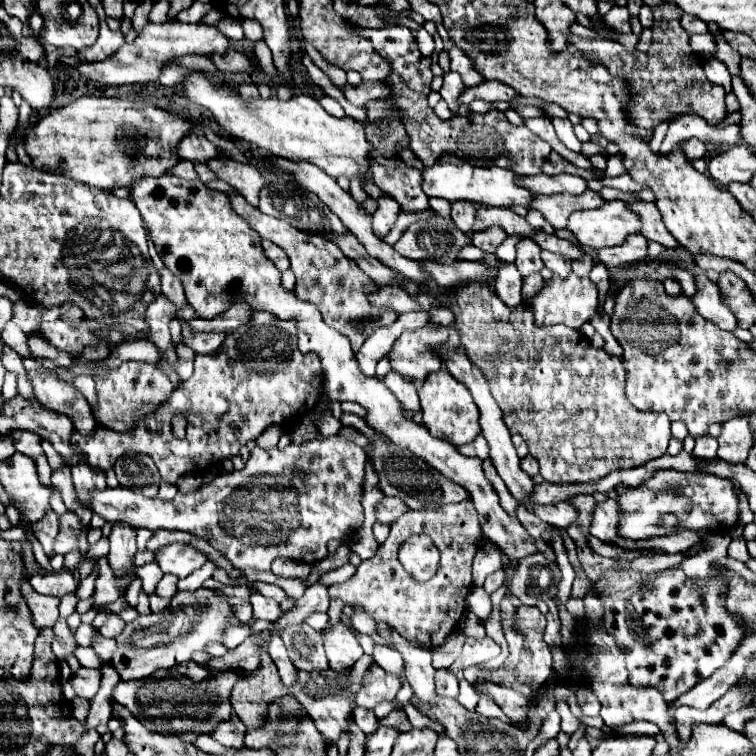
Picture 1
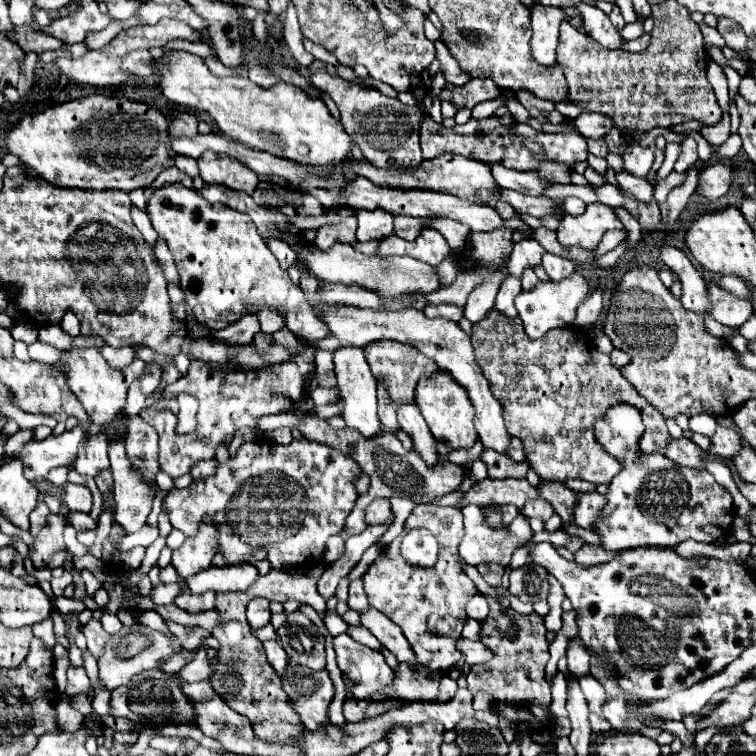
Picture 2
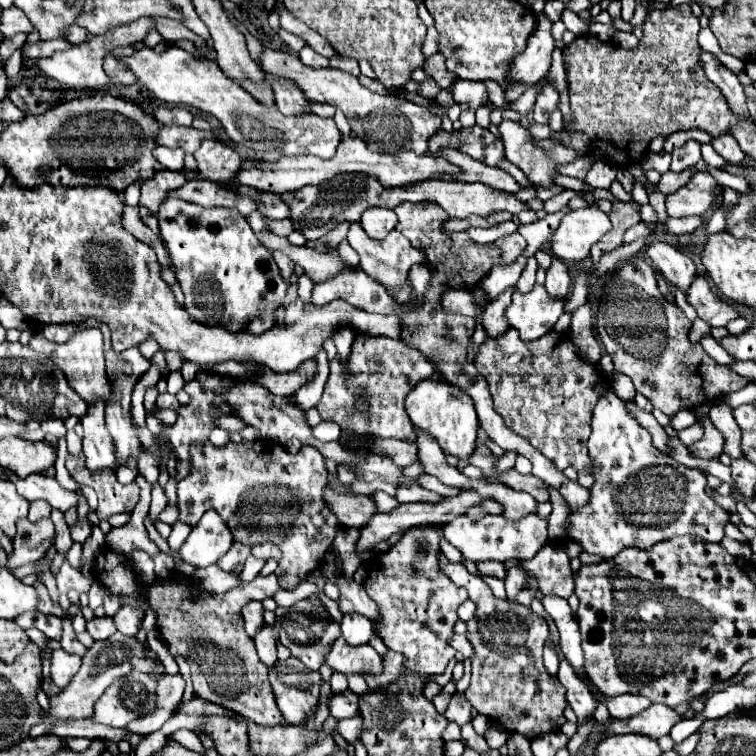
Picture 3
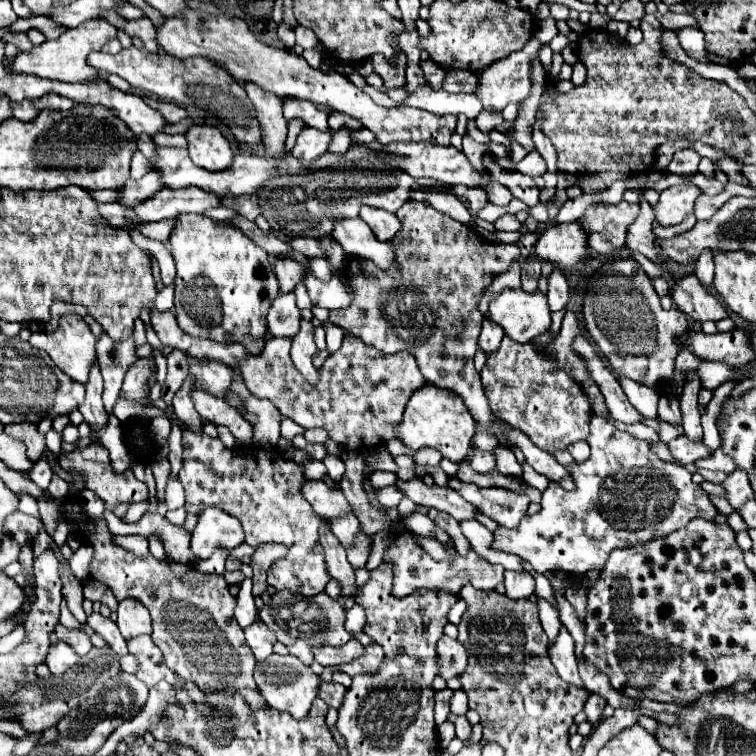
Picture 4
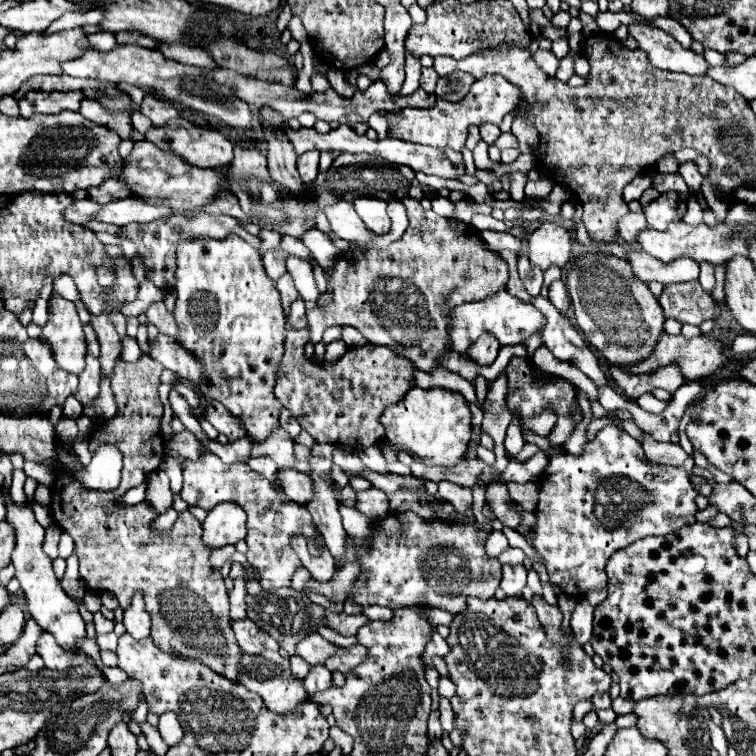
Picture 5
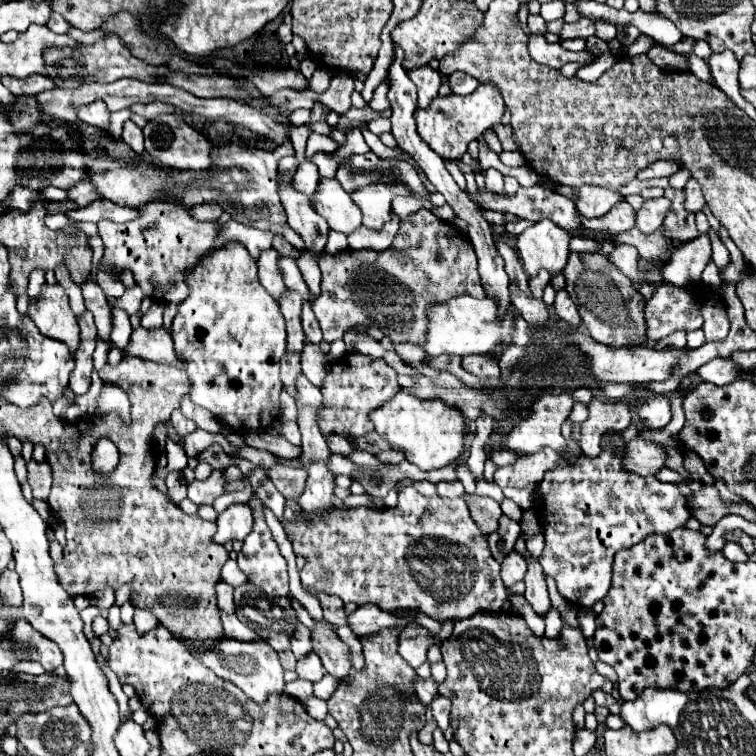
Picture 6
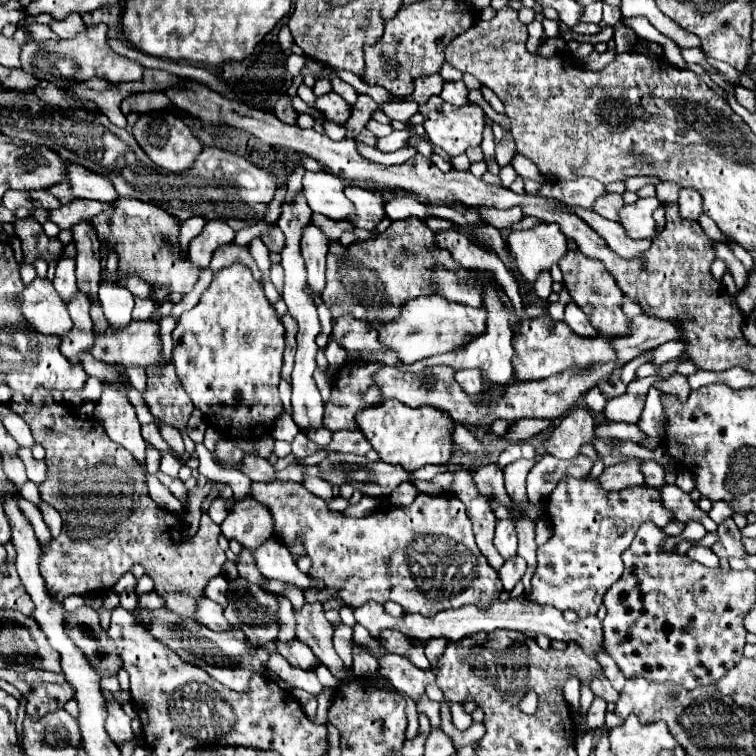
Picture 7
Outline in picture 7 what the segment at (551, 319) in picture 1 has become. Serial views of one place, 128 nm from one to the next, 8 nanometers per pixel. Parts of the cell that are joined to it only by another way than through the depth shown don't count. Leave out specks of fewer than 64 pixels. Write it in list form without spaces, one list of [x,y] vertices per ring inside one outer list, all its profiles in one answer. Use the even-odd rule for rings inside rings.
[[[420,296],[404,304],[400,316],[394,322],[390,324],[378,322],[372,326],[378,330],[380,342],[394,350],[404,364],[412,364],[434,354],[444,354],[468,346],[472,340],[484,334],[486,312],[484,308],[472,308],[460,302],[450,302],[442,296]]]

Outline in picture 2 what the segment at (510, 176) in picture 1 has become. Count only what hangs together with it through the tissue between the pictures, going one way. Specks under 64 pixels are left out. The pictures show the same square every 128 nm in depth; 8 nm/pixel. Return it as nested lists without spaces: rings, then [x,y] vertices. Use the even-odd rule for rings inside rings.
[[[442,154],[438,158],[424,160],[420,164],[420,168],[404,170],[404,172],[380,172],[380,168],[372,168],[372,164],[368,164],[366,160],[356,164],[352,158],[344,164],[348,164],[356,174],[360,174],[360,176],[364,176],[364,178],[372,180],[374,184],[380,184],[380,186],[400,184],[400,188],[406,188],[406,190],[444,192],[444,194],[452,194],[452,196],[458,196],[458,198],[472,200],[472,202],[488,202],[488,200],[498,202],[500,196],[502,196],[502,190],[496,184],[488,164],[482,164],[478,160],[470,160],[470,158],[464,158],[464,156],[456,156],[456,154]]]

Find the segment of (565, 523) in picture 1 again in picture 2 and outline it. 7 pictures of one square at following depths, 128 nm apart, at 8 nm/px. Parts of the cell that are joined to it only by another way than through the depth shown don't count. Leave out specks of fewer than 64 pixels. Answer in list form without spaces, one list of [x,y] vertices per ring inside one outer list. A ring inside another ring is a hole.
[[[538,498],[538,500],[530,500],[524,506],[524,516],[528,518],[540,518],[540,520],[550,520],[550,516],[554,516],[554,508],[550,502]]]

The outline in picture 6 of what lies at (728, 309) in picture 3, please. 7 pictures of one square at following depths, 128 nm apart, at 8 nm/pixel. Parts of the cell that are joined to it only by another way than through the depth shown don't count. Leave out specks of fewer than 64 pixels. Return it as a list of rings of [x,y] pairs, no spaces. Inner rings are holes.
[[[662,284],[648,300],[648,338],[660,340],[676,330],[702,328],[700,298],[692,288]]]

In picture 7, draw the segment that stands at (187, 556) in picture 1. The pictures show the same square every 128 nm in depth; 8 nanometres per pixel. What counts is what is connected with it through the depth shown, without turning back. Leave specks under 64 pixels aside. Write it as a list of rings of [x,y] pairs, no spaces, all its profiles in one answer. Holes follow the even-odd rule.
[[[256,500],[234,502],[226,520],[220,524],[222,536],[238,540],[242,546],[258,548],[272,536],[272,516],[268,508]]]

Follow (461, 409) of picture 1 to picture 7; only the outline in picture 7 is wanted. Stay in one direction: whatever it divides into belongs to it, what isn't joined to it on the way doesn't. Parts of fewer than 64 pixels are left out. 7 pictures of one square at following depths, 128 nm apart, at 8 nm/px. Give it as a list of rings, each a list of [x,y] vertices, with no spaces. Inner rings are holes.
[[[382,400],[380,404],[360,412],[356,420],[372,448],[380,454],[382,460],[390,464],[402,464],[406,470],[414,472],[428,464],[448,464],[452,458],[454,420],[448,416],[448,412],[440,412],[438,408],[412,408],[400,404],[398,400]]]

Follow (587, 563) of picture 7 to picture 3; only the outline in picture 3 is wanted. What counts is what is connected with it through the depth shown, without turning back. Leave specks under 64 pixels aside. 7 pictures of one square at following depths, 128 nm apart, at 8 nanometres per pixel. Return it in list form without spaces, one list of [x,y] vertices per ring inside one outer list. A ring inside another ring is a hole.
[[[610,386],[604,394],[604,400],[600,400],[600,404],[594,408],[588,452],[600,468],[600,476],[594,476],[596,482],[590,488],[592,500],[588,502],[588,506],[576,514],[570,514],[568,518],[568,536],[572,540],[578,540],[586,552],[598,554],[608,560],[622,548],[652,548],[656,542],[670,540],[674,536],[698,536],[704,542],[720,542],[724,538],[728,512],[706,494],[706,474],[702,470],[688,468],[666,456],[664,452],[656,450],[648,430],[640,426],[634,416],[630,416],[624,400],[620,400],[610,390]],[[466,514],[452,520],[448,526],[444,526],[444,538],[456,546],[466,560],[472,562],[484,562],[484,560],[496,560],[506,562],[510,558],[532,558],[548,540],[548,522],[540,516],[526,516],[522,520],[508,520],[504,516],[484,516],[476,522],[470,522]]]

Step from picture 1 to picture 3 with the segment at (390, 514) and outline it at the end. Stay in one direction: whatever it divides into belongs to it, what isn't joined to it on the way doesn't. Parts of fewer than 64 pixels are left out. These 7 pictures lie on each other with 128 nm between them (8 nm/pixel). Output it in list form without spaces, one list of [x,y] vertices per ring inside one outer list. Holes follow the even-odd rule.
[[[328,488],[328,492],[324,492],[324,500],[328,500],[328,506],[336,512],[338,520],[350,528],[364,528],[376,514],[376,504],[368,496],[336,494]]]

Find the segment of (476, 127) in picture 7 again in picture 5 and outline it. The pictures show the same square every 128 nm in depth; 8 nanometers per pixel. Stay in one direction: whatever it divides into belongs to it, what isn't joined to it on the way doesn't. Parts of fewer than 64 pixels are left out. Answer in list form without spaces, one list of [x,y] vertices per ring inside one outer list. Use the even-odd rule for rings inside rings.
[[[484,76],[474,82],[474,88],[460,100],[460,102],[446,102],[438,100],[434,108],[418,110],[418,108],[402,108],[398,112],[390,114],[390,126],[388,136],[400,138],[416,144],[426,144],[434,148],[454,148],[456,152],[462,150],[468,126],[480,126],[484,122],[488,124],[500,124],[502,118],[512,112],[520,102],[520,88],[514,84],[508,84],[502,76]]]

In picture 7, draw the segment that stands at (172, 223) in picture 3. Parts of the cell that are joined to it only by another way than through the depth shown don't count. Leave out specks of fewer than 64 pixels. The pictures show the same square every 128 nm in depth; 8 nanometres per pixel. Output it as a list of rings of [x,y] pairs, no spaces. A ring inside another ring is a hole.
[[[234,262],[214,274],[200,302],[180,316],[172,340],[172,362],[184,390],[220,432],[236,438],[270,432],[274,420],[282,414],[278,382],[284,326],[246,264]]]

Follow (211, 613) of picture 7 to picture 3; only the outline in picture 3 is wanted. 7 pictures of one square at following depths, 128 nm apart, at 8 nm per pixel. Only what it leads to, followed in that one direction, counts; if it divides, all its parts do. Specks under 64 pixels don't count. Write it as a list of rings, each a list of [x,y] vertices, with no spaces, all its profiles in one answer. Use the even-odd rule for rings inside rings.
[[[270,626],[260,628],[260,632],[254,636],[254,642],[256,642],[256,650],[258,650],[260,660],[268,668],[274,668],[276,662],[278,662],[278,656],[276,656],[276,634],[274,634],[274,630]]]

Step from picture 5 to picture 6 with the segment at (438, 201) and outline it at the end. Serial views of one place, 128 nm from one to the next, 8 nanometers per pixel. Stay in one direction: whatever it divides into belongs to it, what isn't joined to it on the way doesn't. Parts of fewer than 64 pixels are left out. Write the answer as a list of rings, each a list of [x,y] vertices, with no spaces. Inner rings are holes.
[[[396,197],[391,204],[391,209],[400,219],[407,218],[410,214],[418,211],[420,208],[431,210],[434,206],[429,200],[422,200],[415,197]]]

